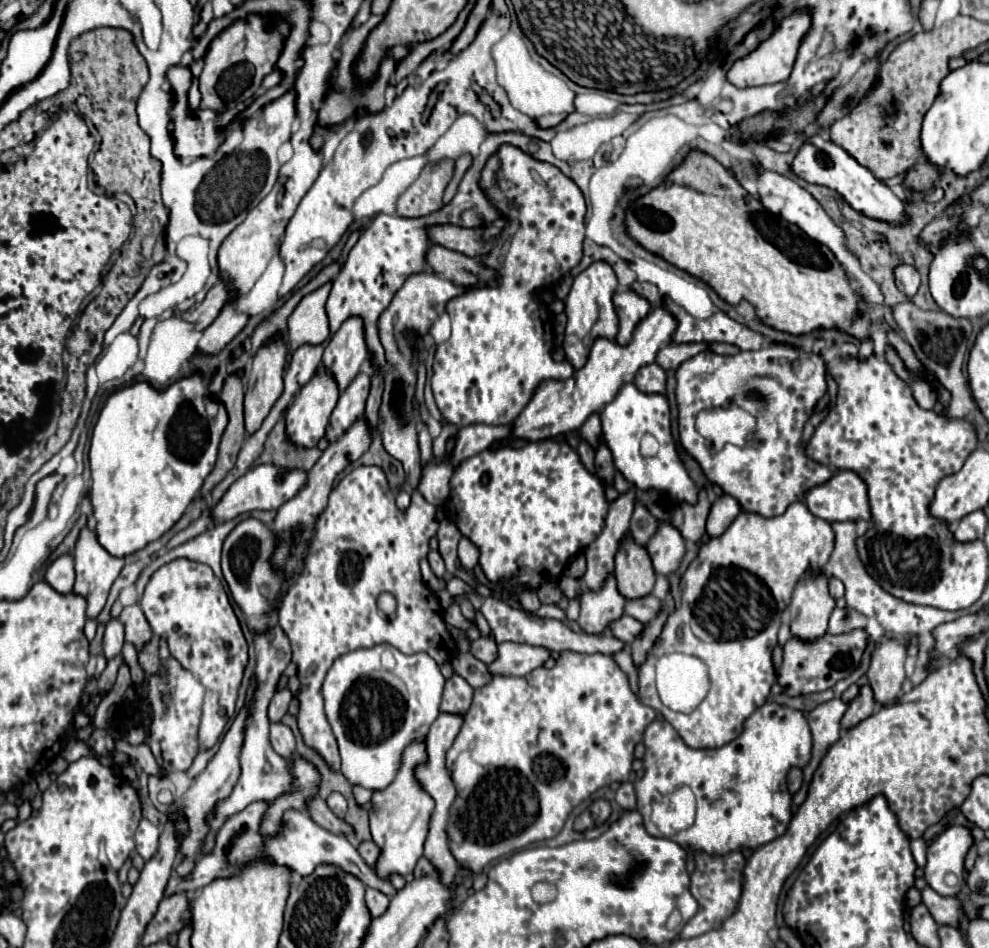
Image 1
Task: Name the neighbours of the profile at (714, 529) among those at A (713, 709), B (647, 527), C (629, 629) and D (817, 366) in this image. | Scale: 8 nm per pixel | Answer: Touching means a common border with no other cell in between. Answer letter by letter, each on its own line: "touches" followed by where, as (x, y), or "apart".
A: touches (726, 528)
B: apart
C: apart
D: touches (733, 498)

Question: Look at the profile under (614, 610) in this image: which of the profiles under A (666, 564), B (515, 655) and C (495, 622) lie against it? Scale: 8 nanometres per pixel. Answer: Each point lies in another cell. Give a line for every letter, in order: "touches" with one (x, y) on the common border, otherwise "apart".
A: apart
B: apart
C: touches (594, 634)

